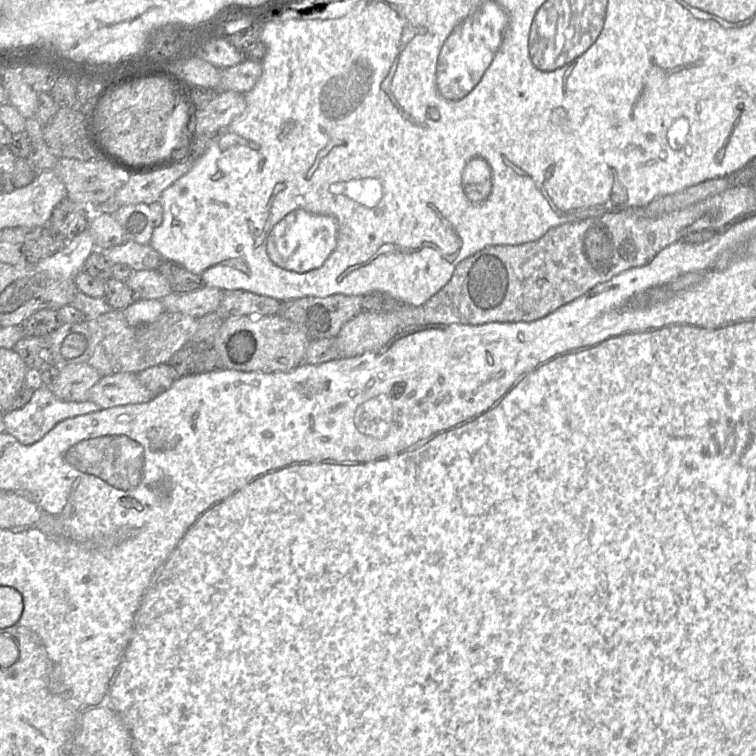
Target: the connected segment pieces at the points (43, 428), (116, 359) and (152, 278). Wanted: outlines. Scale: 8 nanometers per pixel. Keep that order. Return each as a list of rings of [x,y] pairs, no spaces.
[[[42,386],[34,391],[30,401],[25,406],[5,413],[2,418],[6,433],[13,436],[23,445],[31,445],[42,439],[59,422],[101,409],[99,405],[89,400],[83,402],[62,401],[54,395],[51,388]]]
[[[112,309],[86,322],[93,338],[93,352],[87,363],[105,377],[122,372],[138,374],[147,368],[167,364],[191,340],[197,318],[183,313],[165,312],[153,322],[131,326],[123,310]]]
[[[143,269],[135,271],[128,280],[128,285],[138,299],[160,299],[172,293],[167,279],[158,270]]]

